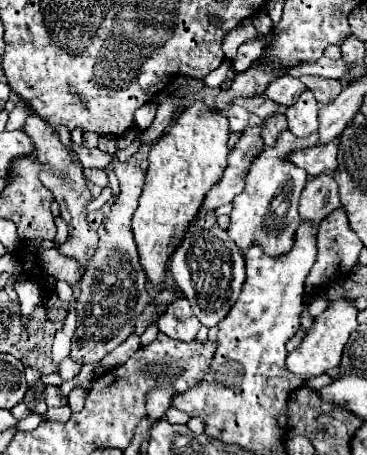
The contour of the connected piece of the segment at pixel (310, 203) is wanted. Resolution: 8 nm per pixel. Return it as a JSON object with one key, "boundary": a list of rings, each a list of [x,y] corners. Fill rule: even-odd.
{"boundary":[[[322,173],[306,183],[300,195],[298,213],[302,221],[310,221],[314,227],[318,227],[338,207],[340,207],[340,199],[338,199],[336,181],[332,181],[332,177]]]}

